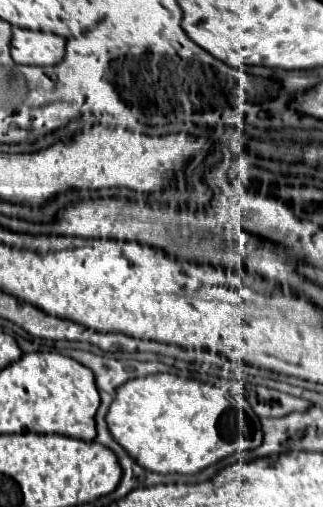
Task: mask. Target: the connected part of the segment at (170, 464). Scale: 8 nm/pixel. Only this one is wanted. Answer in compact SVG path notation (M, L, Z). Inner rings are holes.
M155 373L139 379L131 379L123 387L117 389L113 403L107 413L107 425L111 435L115 437L117 443L121 443L127 453L145 469L155 471L155 473L183 473L183 475L193 475L199 473L201 469L217 463L219 459L233 455L243 449L255 449L259 447L263 435L261 435L261 423L259 417L249 417L245 411L251 409L247 401L241 395L225 395L223 389L195 381L195 379L185 379L177 377L171 373Z

